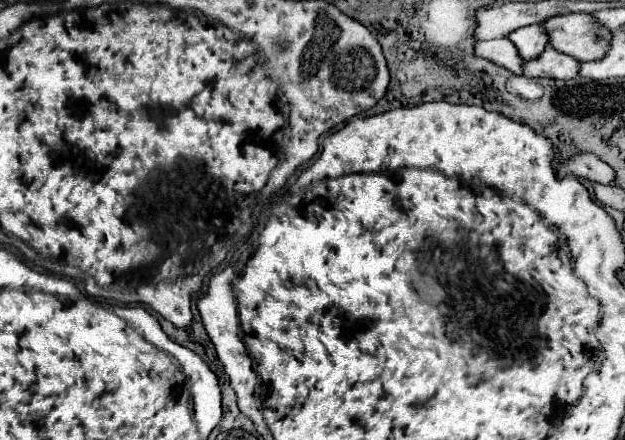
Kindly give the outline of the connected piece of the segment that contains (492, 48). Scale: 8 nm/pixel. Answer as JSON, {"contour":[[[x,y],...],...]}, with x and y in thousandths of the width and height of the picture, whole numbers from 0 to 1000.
{"contour":[[[795,89],[795,93],[763,93],[760,125],[776,130],[795,148],[805,148],[808,157],[821,161],[824,170],[837,166],[837,130],[830,125],[827,107],[814,89]]]}

